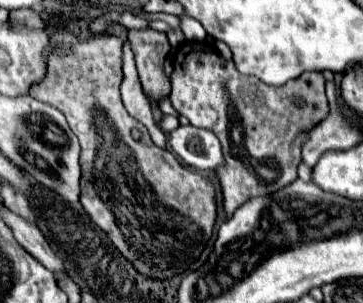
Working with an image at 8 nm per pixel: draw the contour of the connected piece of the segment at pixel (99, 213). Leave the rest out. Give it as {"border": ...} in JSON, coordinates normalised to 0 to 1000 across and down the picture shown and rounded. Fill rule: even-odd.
{"border":[[[179,96],[140,109],[146,149],[190,149],[196,175],[152,168],[129,195],[129,254],[113,281],[85,294],[85,320],[163,360],[223,472],[223,650],[234,696],[267,749],[278,749],[306,802],[383,888],[383,901],[421,921],[466,921],[504,901],[537,848],[548,855],[570,795],[587,776],[598,723],[598,637],[587,604],[554,571],[510,551],[460,492],[438,492],[421,465],[410,472],[405,426],[366,393],[333,340],[328,281],[339,267],[333,234],[333,149],[339,135],[317,116],[262,109],[218,122]],[[361,426],[388,432],[388,465],[361,452]]]}

